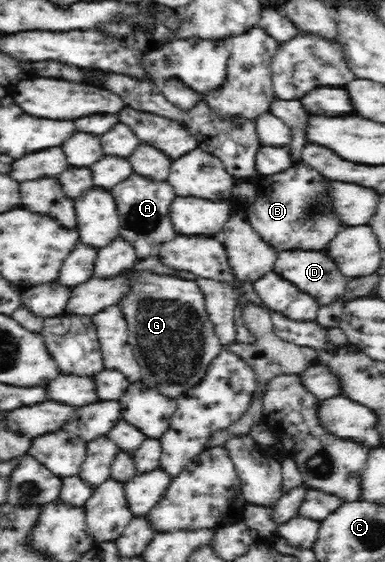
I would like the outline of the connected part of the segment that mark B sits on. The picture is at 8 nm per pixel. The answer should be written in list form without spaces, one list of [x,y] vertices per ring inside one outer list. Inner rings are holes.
[[[303,161],[295,162],[291,167],[285,168],[285,171],[273,175],[258,175],[253,181],[257,191],[257,201],[247,209],[249,223],[253,223],[253,227],[257,227],[257,233],[279,251],[293,249],[293,247],[305,251],[322,251],[341,230],[345,229],[346,225],[335,213],[334,201],[329,197],[329,191],[325,187],[327,179],[309,164]]]

